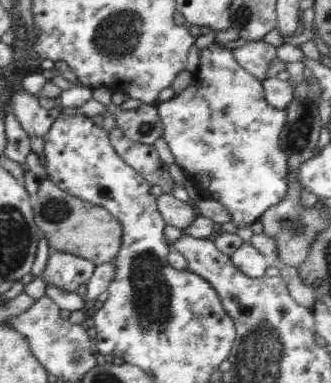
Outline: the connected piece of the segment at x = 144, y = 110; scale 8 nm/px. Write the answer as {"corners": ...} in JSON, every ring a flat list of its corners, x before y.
{"corners":[[111,102,105,109,114,115,116,125,132,141,153,145,162,137,164,126,156,105,143,103,138,108,124,110]]}

